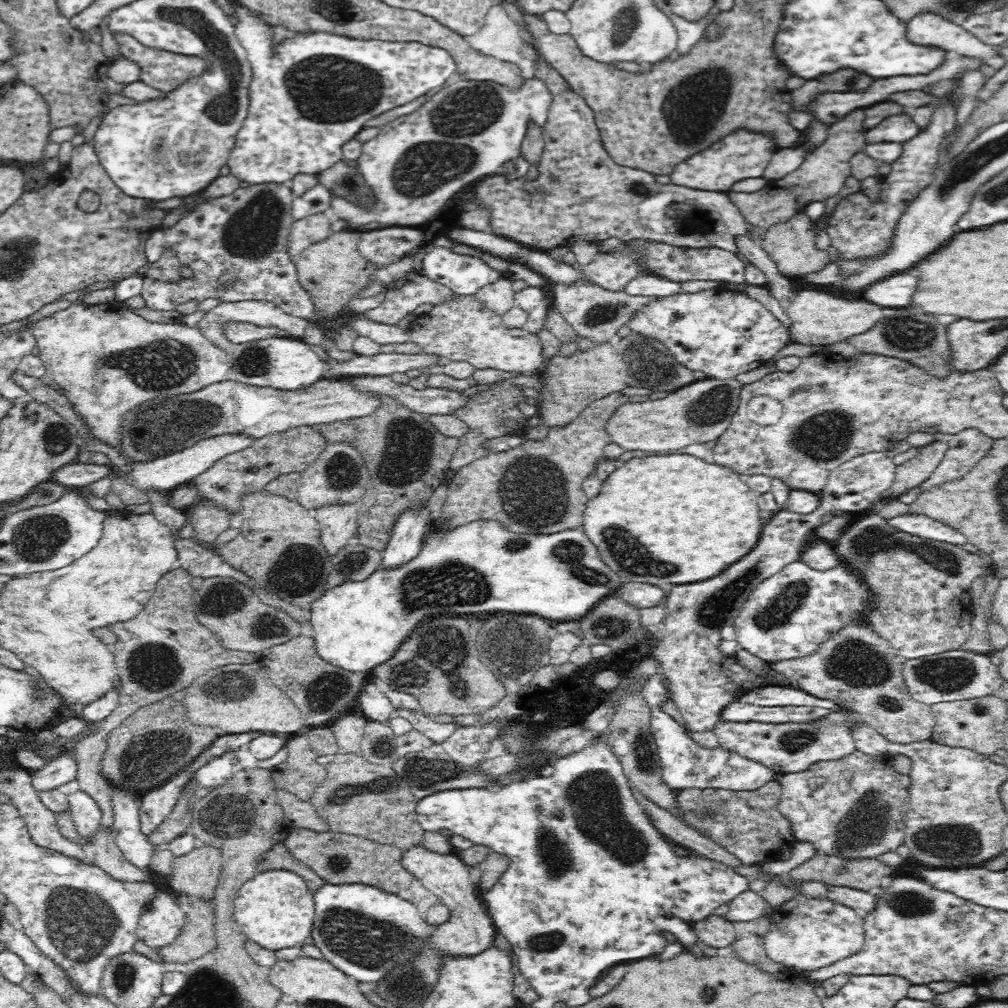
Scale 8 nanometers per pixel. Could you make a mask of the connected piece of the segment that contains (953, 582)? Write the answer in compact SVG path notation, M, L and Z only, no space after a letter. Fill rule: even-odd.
M866 513L862 519L850 524L850 528L832 543L832 547L842 560L849 561L865 576L866 584L876 596L876 606L869 616L868 626L874 630L877 639L890 643L900 658L915 659L953 651L960 649L970 638L970 585L978 576L990 571L983 567L980 553L970 553L960 546L923 539L918 535L903 534L887 526L886 519L874 513Z

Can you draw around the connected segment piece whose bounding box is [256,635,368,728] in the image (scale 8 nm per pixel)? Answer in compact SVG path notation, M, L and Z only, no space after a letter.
M304 635L262 650L256 662L265 666L266 675L300 710L304 724L312 728L325 726L326 722L338 718L350 702L357 700L368 679L365 673L349 672L326 662L317 653L313 637Z

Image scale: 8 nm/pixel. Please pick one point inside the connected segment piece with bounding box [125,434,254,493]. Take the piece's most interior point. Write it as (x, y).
(163, 474)

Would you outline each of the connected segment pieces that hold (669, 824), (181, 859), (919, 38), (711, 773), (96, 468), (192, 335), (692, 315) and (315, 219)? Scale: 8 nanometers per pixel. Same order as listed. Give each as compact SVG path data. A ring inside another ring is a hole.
M633 789L632 794L634 794L639 804L644 808L654 827L674 844L681 845L698 855L727 864L733 868L742 866L728 849L712 842L706 838L706 835L700 834L700 831L694 830L694 827L686 825L680 818L660 808L660 806L657 806L639 791Z
M197 845L190 852L175 856L172 868L172 874L168 876L167 881L177 894L184 892L190 898L214 899L215 885L218 884L222 870L222 853L217 848L210 845Z
M916 14L908 20L906 30L908 39L920 46L935 46L945 52L976 57L996 70L1000 70L1007 63L1007 60L997 53L996 45L984 44L960 25L937 14Z
M659 674L650 676L642 687L642 697L652 710L651 730L657 745L659 778L663 784L681 791L687 788L723 788L724 791L753 791L766 782L777 780L774 769L750 760L734 750L718 748L710 749L699 746L692 740L690 732L661 711L662 704L667 702L668 689Z
M72 462L58 468L51 480L65 487L88 487L92 482L98 482L109 474L108 465Z
M76 303L70 305L64 310L53 313L52 315L42 318L31 324L31 334L35 337L39 350L39 357L45 366L44 377L54 380L62 391L59 393L65 396L70 402L73 409L85 420L88 433L96 440L101 440L120 451L121 442L119 440L119 429L122 428L123 420L127 413L136 405L140 405L143 401L154 399L156 396L176 396L190 392L198 392L198 389L204 388L208 384L216 384L226 380L228 370L230 368L230 360L225 349L218 348L216 344L202 334L200 328L194 326L189 328L183 324L156 324L144 319L142 316L134 313L134 311L124 308L120 304L110 304L106 310L100 310L98 305L87 305L86 303Z
M714 288L695 293L678 293L652 299L629 320L630 330L639 336L660 340L674 353L674 358L691 371L701 370L708 379L734 379L734 376L767 364L780 348L790 344L789 328L785 328L759 301L745 293L728 288Z
M319 213L295 221L286 242L287 254L297 259L308 245L326 240L326 236L334 234L331 222L328 222L332 219L328 213Z

